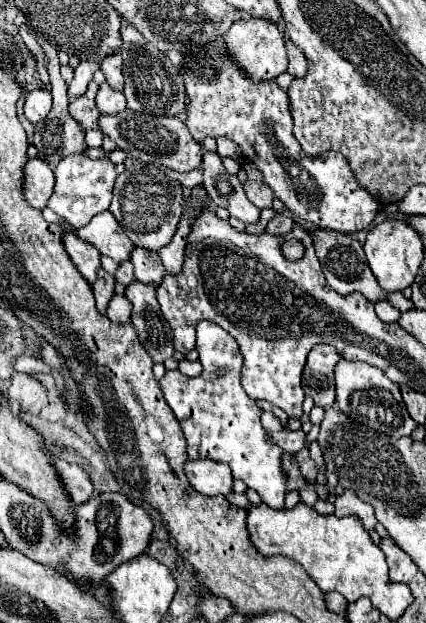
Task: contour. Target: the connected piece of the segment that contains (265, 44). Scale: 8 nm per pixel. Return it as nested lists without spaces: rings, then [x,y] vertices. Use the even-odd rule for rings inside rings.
[[[247,17],[241,19],[237,23],[231,25],[231,29],[223,35],[225,39],[225,47],[227,51],[235,57],[235,61],[239,63],[239,67],[253,79],[275,79],[281,73],[287,71],[287,49],[285,49],[285,37],[281,33],[281,29],[277,29],[275,23],[267,21],[267,19],[255,19],[255,17]]]

